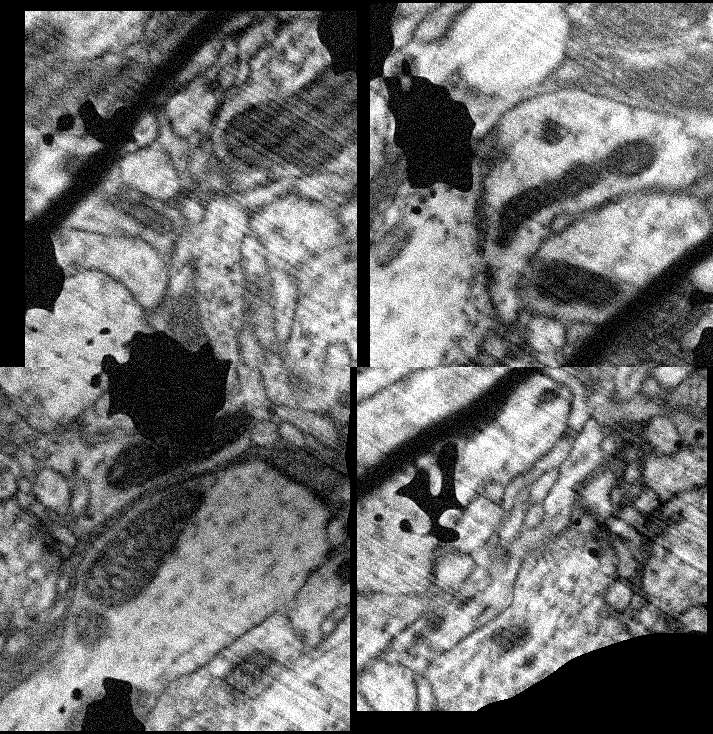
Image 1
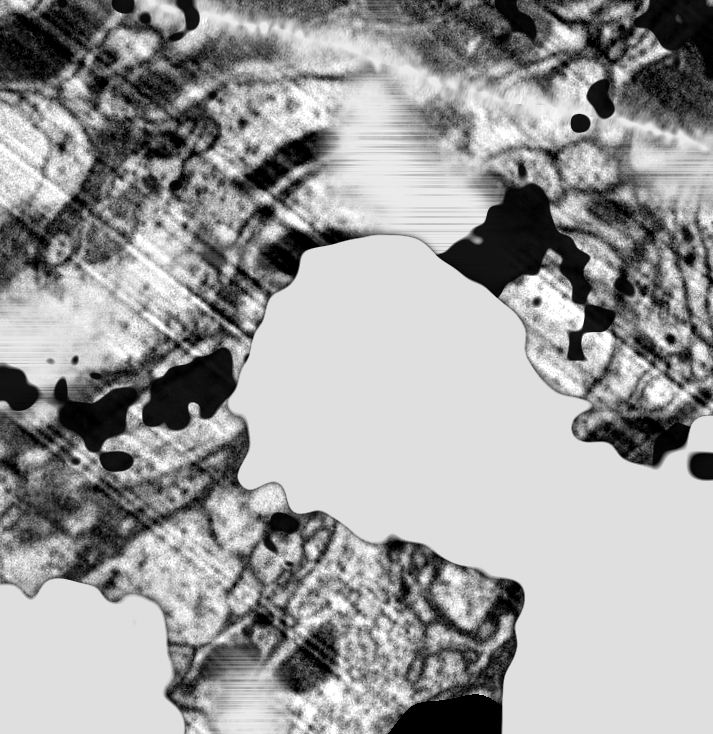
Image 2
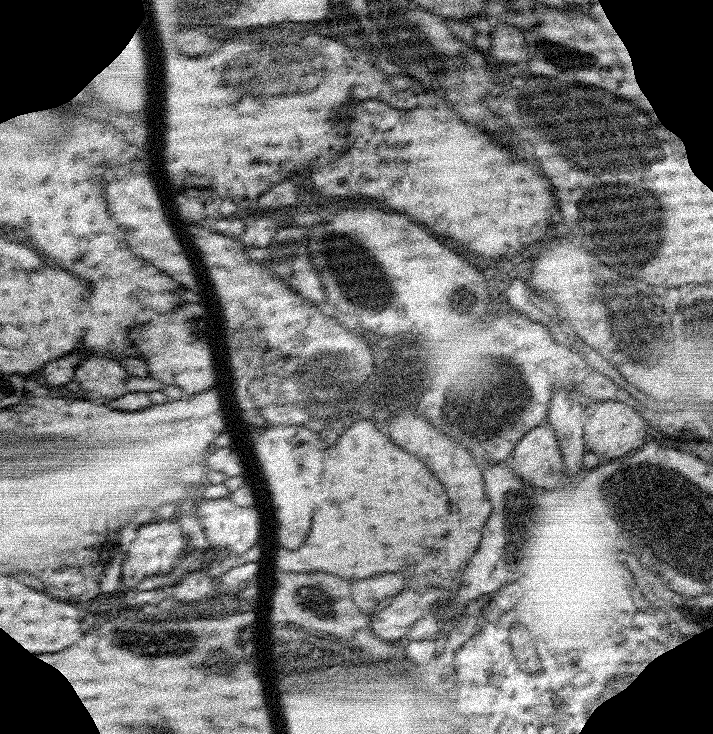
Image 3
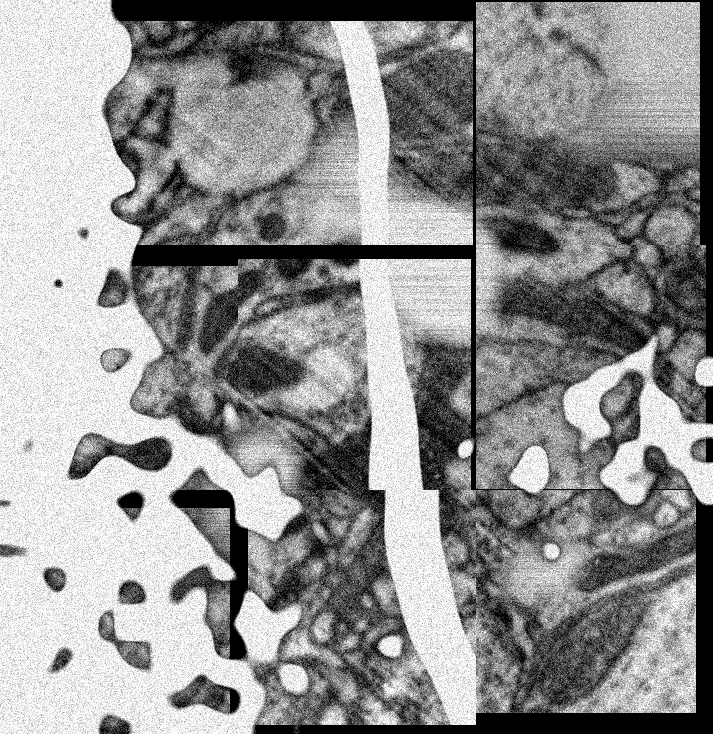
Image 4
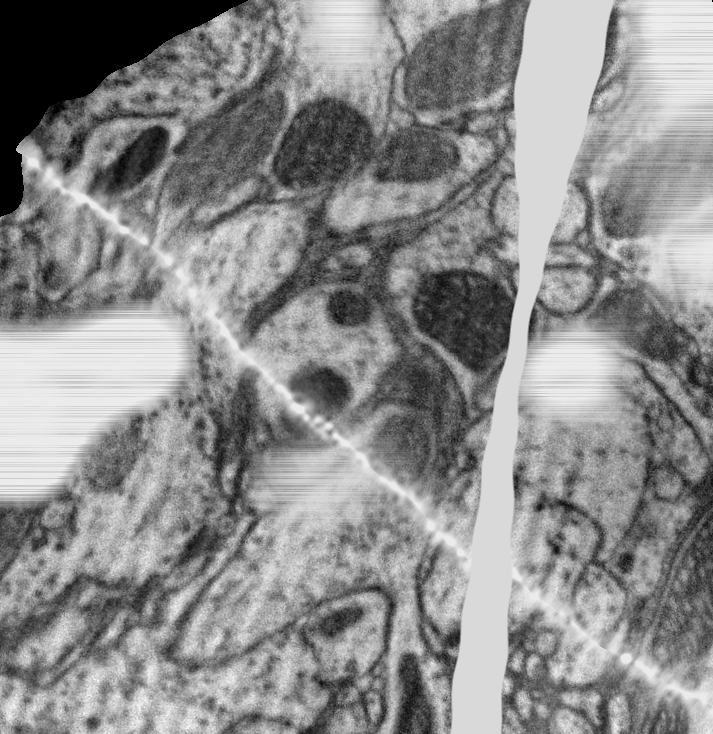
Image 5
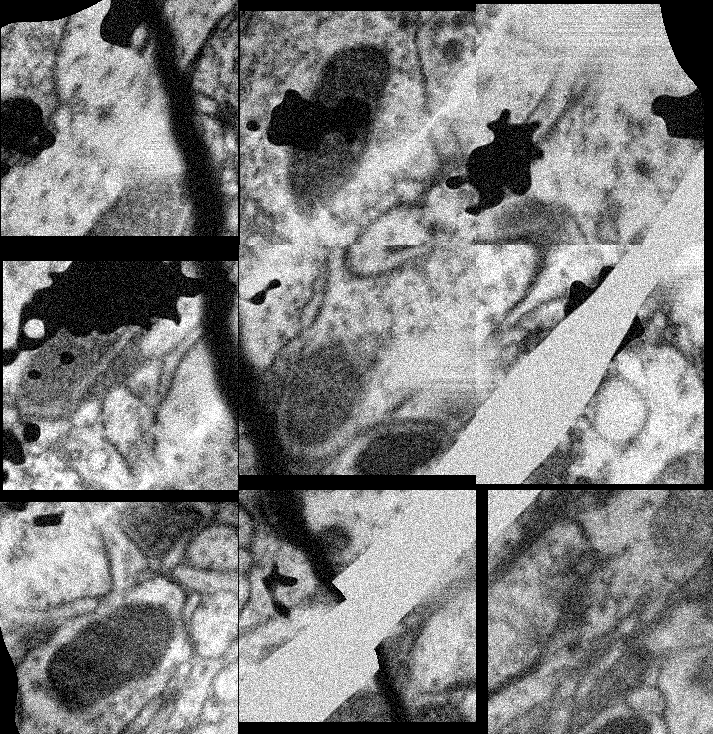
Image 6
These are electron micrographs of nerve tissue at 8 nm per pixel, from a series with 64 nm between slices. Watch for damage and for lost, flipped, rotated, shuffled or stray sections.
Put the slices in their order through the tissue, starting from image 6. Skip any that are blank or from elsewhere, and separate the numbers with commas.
6, 5, 3, 2, 1, 4

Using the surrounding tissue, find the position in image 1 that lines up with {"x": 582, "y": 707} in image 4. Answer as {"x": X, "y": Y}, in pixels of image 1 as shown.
{"x": 133, "y": 609}

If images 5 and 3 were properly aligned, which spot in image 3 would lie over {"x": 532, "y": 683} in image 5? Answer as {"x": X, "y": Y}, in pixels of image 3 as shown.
{"x": 198, "y": 499}

